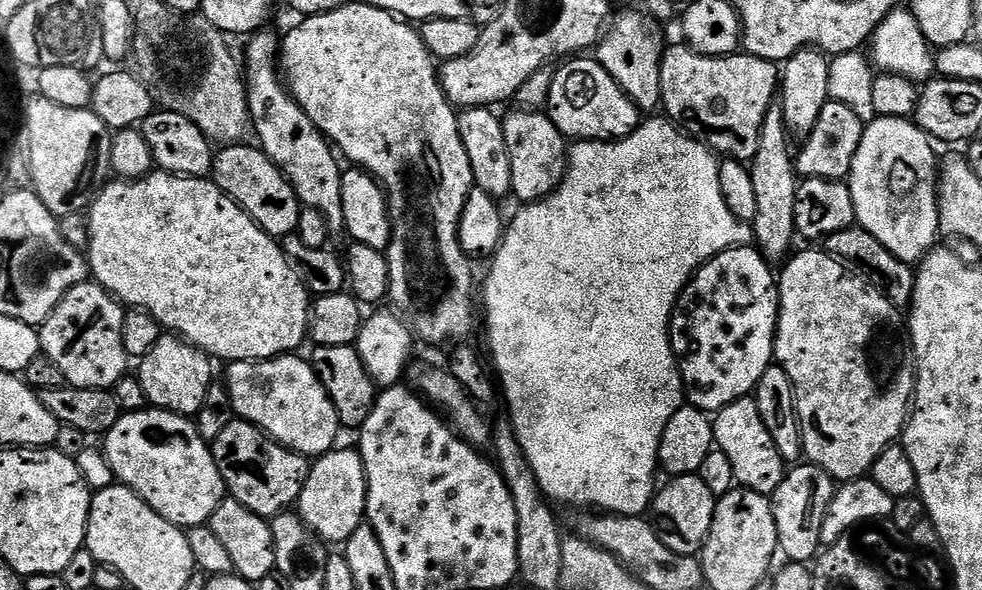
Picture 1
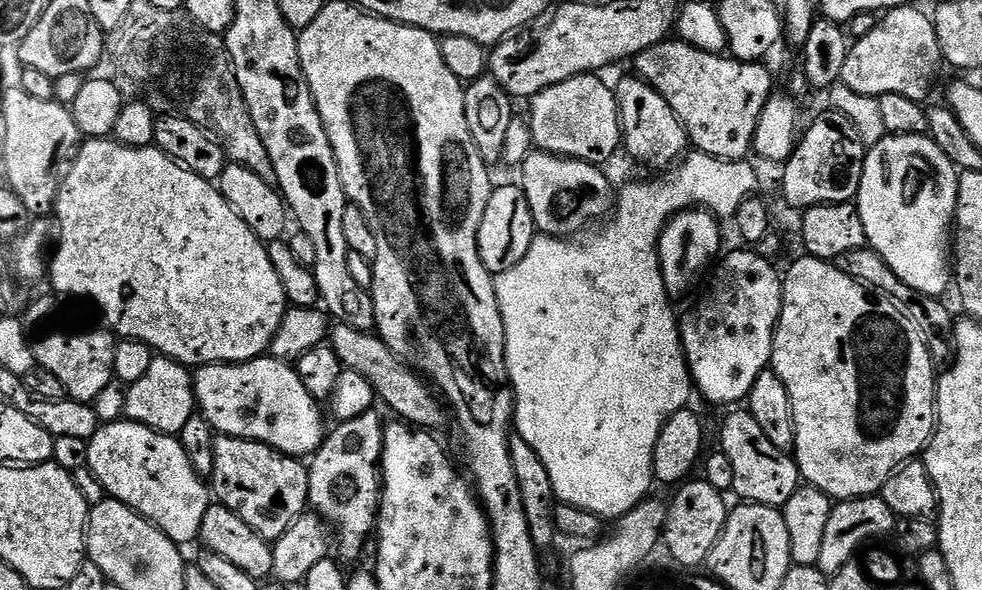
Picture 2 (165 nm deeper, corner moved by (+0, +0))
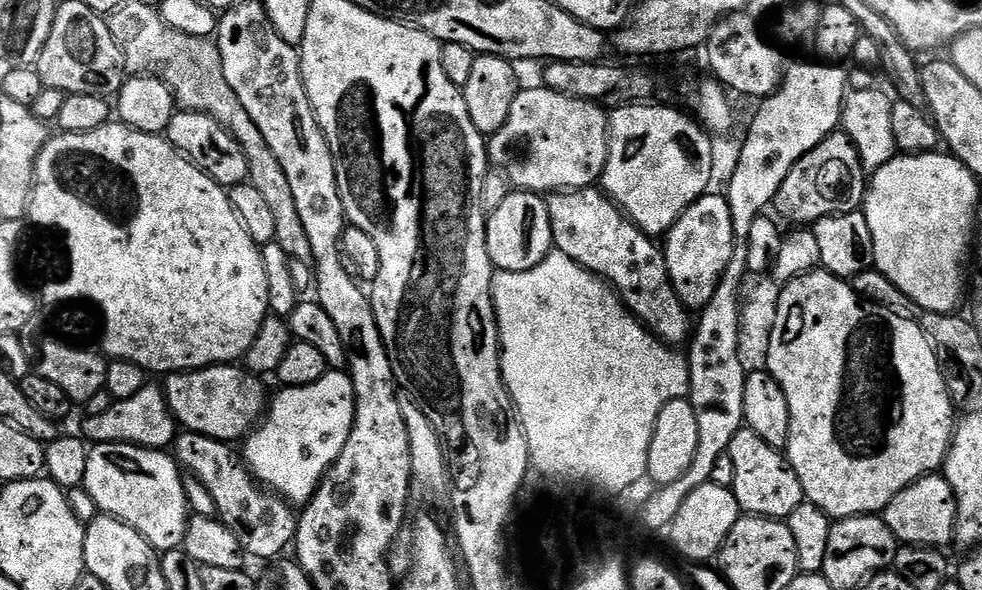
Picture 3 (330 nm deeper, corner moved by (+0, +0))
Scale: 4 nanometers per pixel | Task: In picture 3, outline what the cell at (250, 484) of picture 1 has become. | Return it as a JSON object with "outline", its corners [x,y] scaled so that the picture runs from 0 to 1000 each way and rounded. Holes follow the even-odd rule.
{"outline":[[[184,731],[177,747],[177,773],[188,795],[218,844],[220,875],[234,898],[254,944],[277,949],[298,927],[301,914],[303,868],[287,841],[268,825],[264,814],[253,798],[247,778],[236,768],[237,754],[219,746],[201,732]]]}

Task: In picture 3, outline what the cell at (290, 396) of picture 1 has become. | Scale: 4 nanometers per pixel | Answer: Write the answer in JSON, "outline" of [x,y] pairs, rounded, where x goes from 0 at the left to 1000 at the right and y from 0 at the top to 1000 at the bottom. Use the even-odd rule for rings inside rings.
{"outline":[[[244,620],[201,624],[198,631],[176,631],[166,653],[171,693],[184,727],[219,746],[244,749],[261,724],[271,697],[271,671],[264,642]]]}

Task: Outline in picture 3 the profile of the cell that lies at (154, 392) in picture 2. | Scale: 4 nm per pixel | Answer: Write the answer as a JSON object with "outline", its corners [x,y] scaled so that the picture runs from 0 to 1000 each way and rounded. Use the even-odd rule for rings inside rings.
{"outline":[[[155,647],[148,649],[147,658],[141,661],[141,668],[133,675],[115,681],[112,695],[107,695],[104,702],[86,705],[84,715],[85,744],[94,753],[135,753],[142,759],[171,763],[176,758],[181,737],[181,720],[174,695],[171,693],[166,656]]]}

